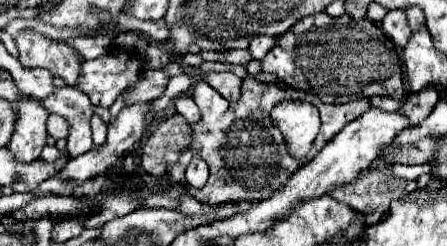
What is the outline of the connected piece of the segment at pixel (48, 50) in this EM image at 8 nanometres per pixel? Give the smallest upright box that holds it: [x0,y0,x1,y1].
[16,30,82,86]

